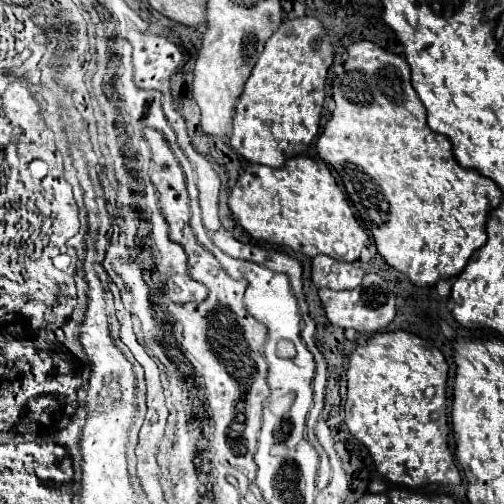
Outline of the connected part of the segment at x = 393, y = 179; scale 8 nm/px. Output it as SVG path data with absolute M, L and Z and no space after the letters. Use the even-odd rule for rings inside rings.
M359 40L359 42L353 42L349 48L347 48L347 54L349 54L349 60L345 62L345 74L339 76L339 86L333 86L333 100L335 100L335 110L331 114L331 120L327 122L327 126L323 128L319 140L317 140L317 152L319 156L331 164L337 174L341 176L343 180L343 186L353 202L353 206L357 208L359 212L359 218L363 222L363 226L371 232L371 236L375 238L375 244L377 244L377 250L379 254L387 260L389 266L397 268L399 272L403 272L405 276L409 276L409 280L417 286L433 286L437 284L437 280L441 278L453 278L453 276L459 276L463 272L463 268L467 266L469 258L473 256L473 252L477 252L487 236L485 236L485 218L487 214L491 212L491 208L495 208L501 200L503 200L503 192L499 190L499 186L489 180L489 178L483 178L477 170L469 170L469 168L463 168L459 166L459 162L455 160L453 156L453 150L451 150L451 142L447 140L447 136L443 134L437 134L437 132L431 132L431 128L427 128L427 122L425 122L425 108L417 96L417 92L413 90L411 86L411 68L407 64L407 60L403 56L397 56L397 54L391 54L387 50L383 50L381 46L369 42L369 40Z

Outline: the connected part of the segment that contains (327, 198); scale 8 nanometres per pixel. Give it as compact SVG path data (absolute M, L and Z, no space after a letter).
M307 156L287 160L285 168L251 164L233 186L229 208L255 240L289 246L309 258L327 254L341 262L357 262L369 244L367 232L357 222L353 207L337 186L329 166Z

